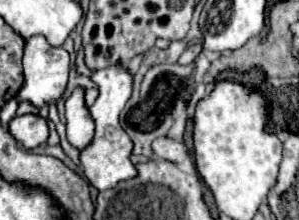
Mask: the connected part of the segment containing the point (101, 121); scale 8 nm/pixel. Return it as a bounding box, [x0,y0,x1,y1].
[79,67,137,191]

